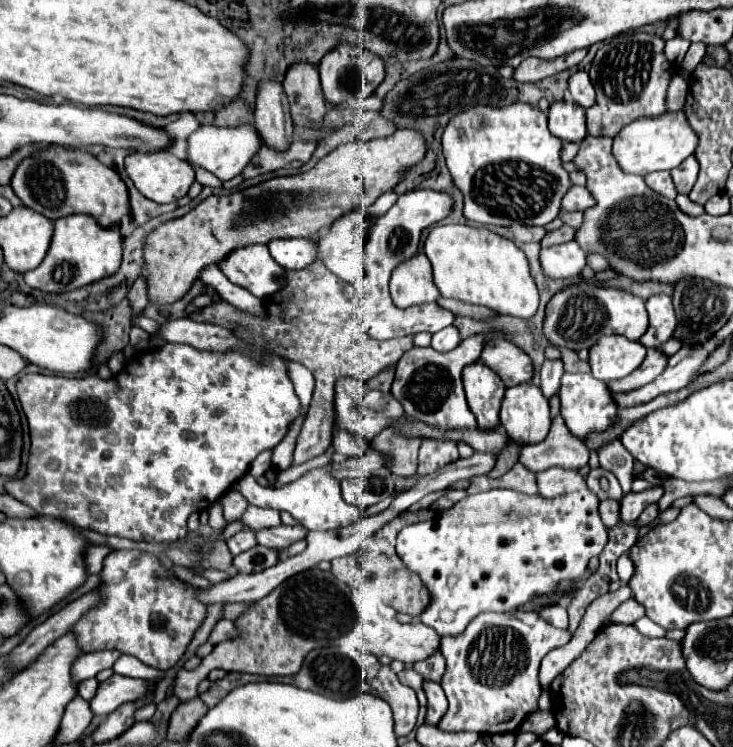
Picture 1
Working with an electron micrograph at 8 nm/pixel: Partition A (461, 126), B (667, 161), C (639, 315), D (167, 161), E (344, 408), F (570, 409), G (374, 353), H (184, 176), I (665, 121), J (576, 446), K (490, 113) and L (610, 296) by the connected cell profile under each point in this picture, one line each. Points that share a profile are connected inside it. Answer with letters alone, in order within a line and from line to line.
A K
B I
C L
D H
E
F
G
J

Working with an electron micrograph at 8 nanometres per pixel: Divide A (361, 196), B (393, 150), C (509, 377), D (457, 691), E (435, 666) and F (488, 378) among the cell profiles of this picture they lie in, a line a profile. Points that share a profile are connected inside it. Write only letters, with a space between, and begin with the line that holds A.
A B
C
D
E
F

